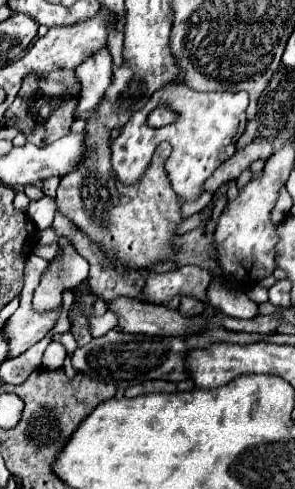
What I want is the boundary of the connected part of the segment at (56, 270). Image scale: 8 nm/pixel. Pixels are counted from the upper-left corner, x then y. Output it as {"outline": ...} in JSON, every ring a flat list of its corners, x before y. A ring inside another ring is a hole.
{"outline":[[60,240,64,252,62,260,50,262,50,270,42,276,40,286,34,292,34,310,46,312,62,304,62,292,74,288,88,278,88,262,74,250,68,240]]}

